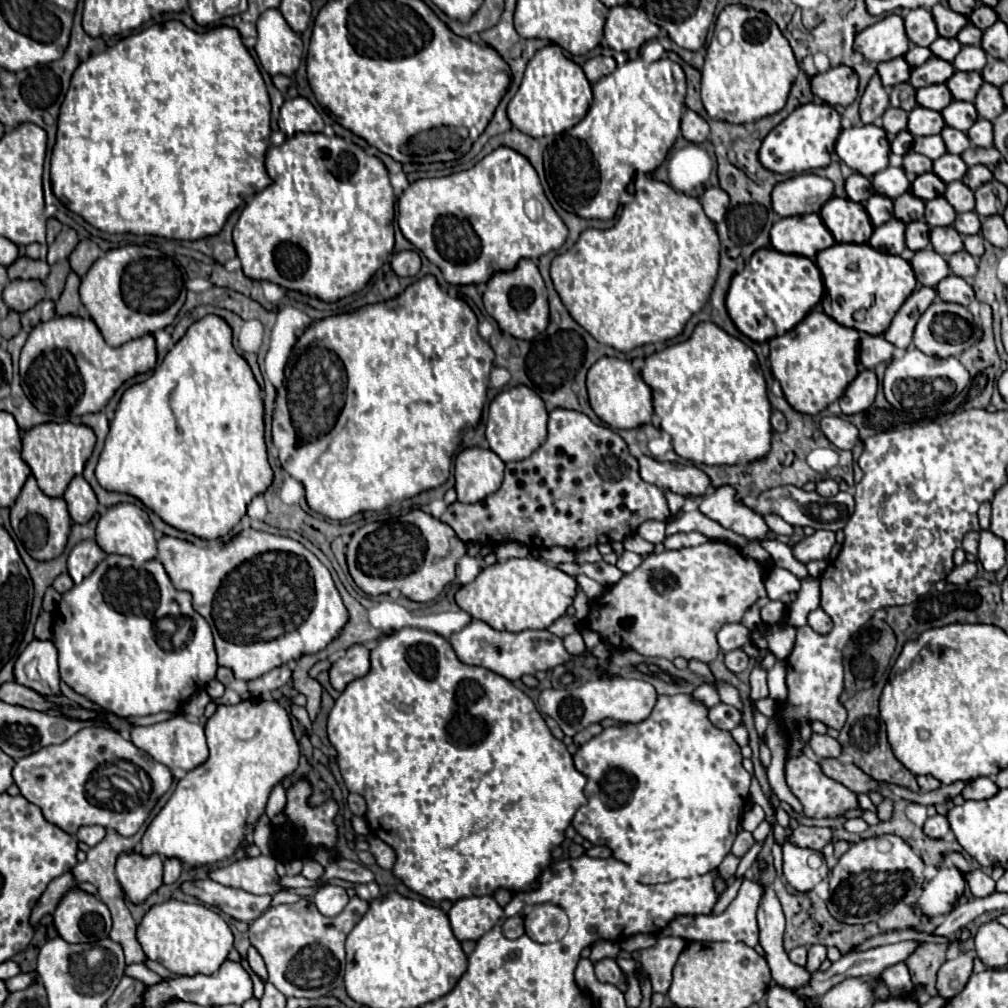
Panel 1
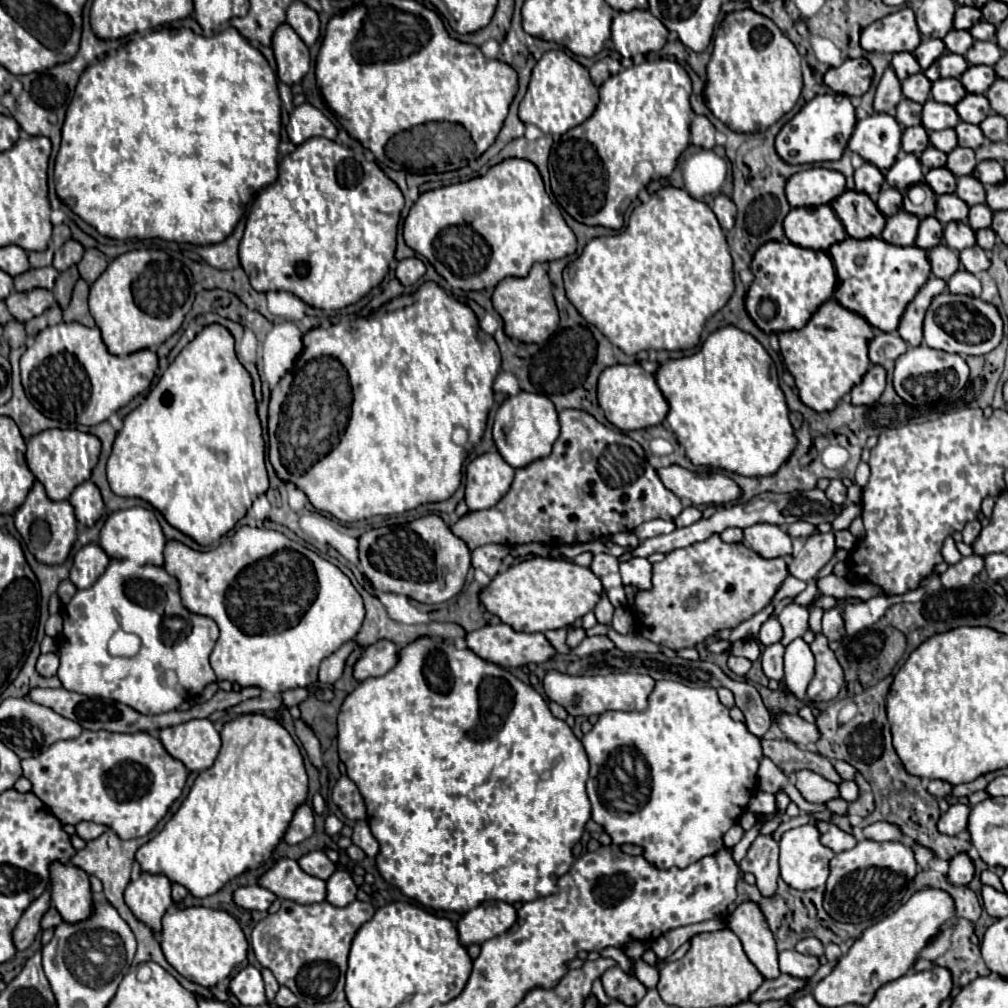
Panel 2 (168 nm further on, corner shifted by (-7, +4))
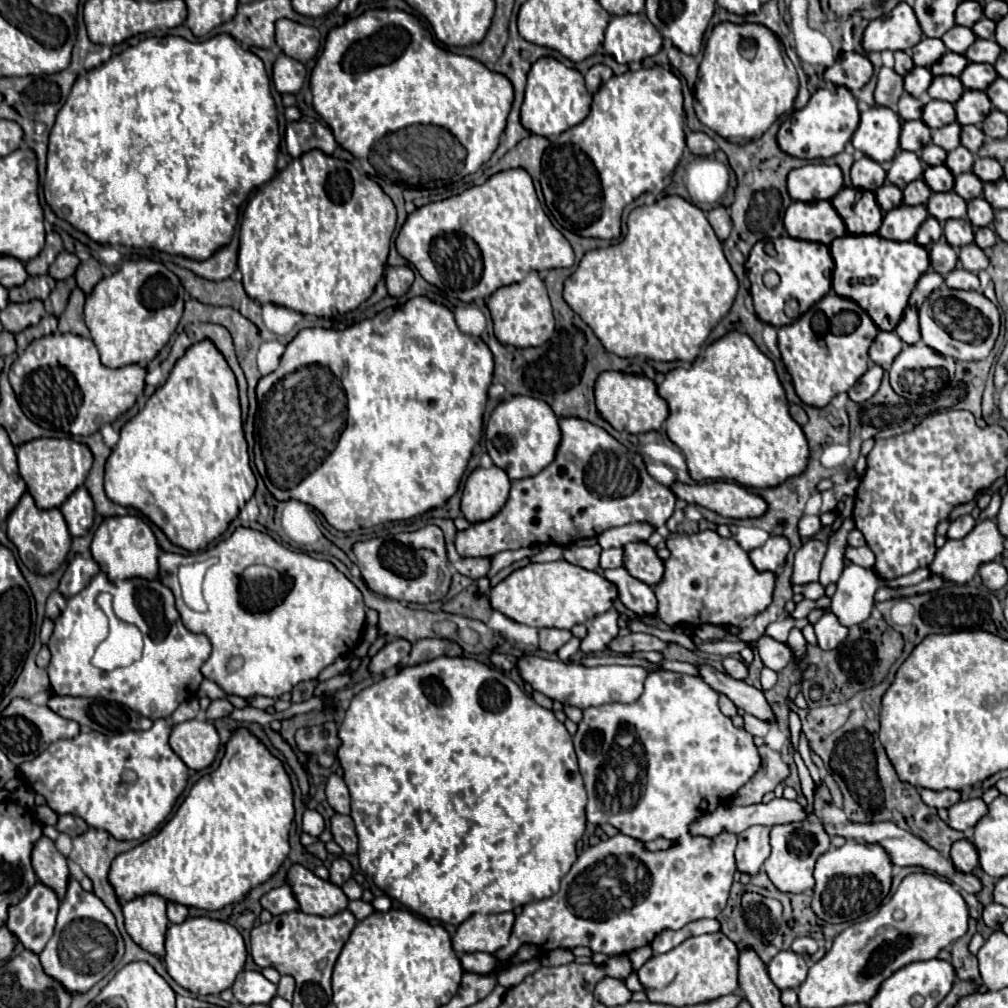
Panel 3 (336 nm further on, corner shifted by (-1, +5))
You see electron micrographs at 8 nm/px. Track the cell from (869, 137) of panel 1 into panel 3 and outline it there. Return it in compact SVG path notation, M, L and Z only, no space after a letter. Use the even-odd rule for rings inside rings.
M872 107L860 117L860 125L852 137L854 149L866 157L886 163L894 157L900 137L900 117L888 107Z

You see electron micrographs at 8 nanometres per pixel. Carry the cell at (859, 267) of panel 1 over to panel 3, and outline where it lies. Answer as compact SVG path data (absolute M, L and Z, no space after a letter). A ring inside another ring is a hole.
M844 235L844 237L838 237L836 241L830 243L830 255L834 259L834 277L832 277L834 293L844 297L844 299L858 303L870 315L870 319L874 321L874 325L880 331L894 331L896 329L896 325L904 313L904 307L908 305L910 293L912 293L916 281L930 267L928 251L922 245L916 245L914 241L904 241L904 243L888 241L880 235Z

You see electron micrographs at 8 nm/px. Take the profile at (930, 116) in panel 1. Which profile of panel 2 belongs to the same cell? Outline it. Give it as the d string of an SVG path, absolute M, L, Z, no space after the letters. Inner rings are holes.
M932 98L924 104L922 110L922 126L928 130L944 130L954 128L960 122L958 112L954 106L946 106L940 102L934 102Z

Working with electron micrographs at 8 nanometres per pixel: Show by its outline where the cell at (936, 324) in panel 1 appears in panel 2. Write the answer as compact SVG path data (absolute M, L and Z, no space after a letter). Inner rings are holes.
M944 290L938 294L924 318L924 342L930 348L938 348L944 352L954 352L960 356L982 356L992 352L1002 342L1002 318L996 306L982 302L974 296L950 294Z

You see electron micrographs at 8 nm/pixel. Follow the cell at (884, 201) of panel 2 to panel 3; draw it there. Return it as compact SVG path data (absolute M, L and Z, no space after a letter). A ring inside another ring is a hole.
M884 183L884 185L876 191L876 201L878 201L880 209L882 209L884 213L888 213L890 209L902 205L902 191L900 191L896 185L892 185L892 183Z

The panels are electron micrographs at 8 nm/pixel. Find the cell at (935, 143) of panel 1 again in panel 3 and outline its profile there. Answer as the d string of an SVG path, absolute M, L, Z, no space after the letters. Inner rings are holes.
M950 123L940 129L932 129L932 143L944 151L952 151L960 145L960 123Z

